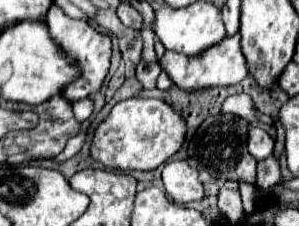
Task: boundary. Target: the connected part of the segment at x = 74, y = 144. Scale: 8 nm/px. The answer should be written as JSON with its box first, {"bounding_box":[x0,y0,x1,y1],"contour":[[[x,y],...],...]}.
{"bounding_box":[52,132,86,163],"contour":[[[80,132],[76,136],[70,138],[66,143],[66,147],[64,148],[63,152],[54,157],[52,160],[58,163],[62,163],[70,159],[70,157],[73,157],[81,150],[85,138],[86,132]]]}

